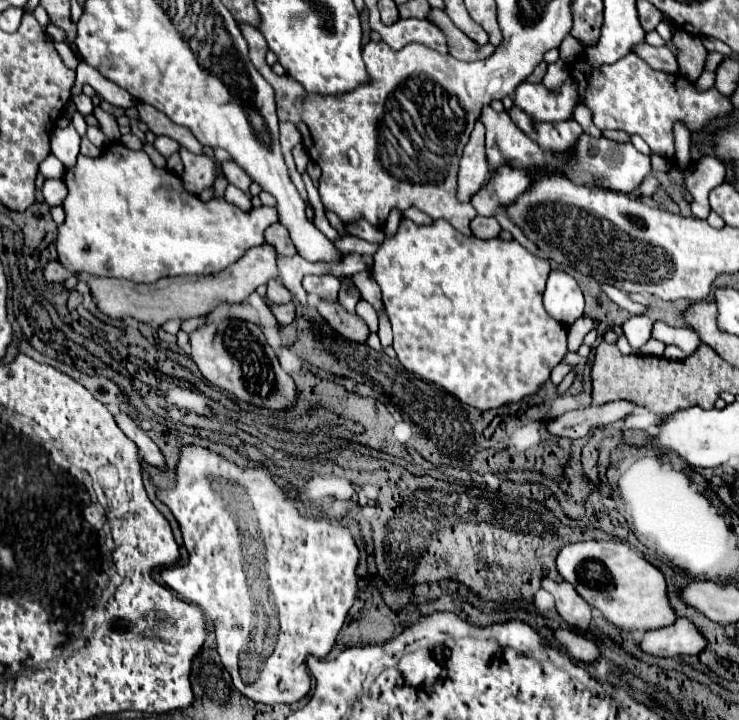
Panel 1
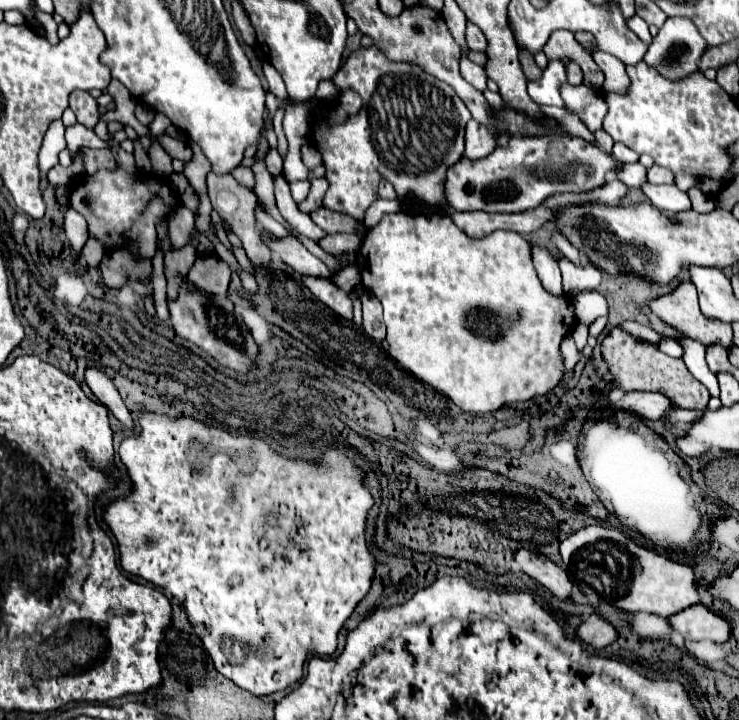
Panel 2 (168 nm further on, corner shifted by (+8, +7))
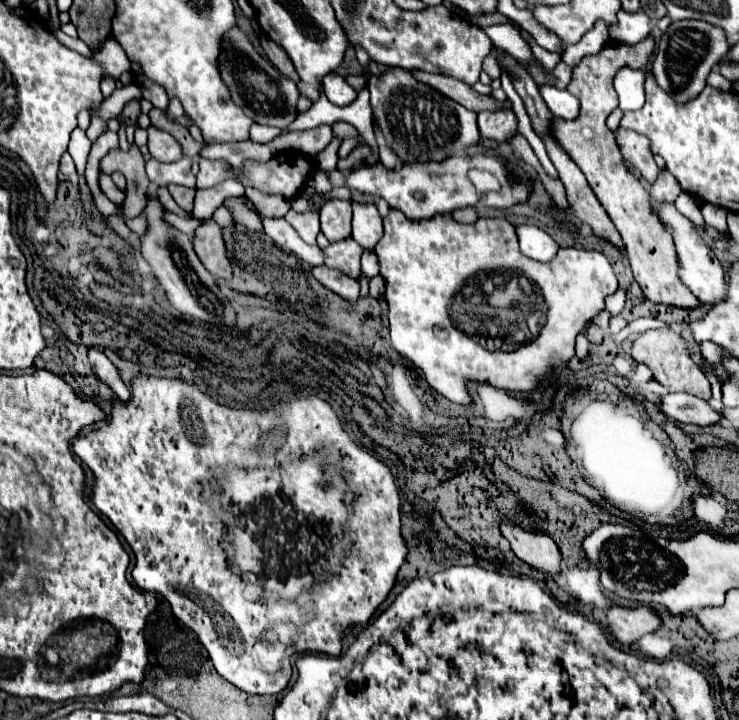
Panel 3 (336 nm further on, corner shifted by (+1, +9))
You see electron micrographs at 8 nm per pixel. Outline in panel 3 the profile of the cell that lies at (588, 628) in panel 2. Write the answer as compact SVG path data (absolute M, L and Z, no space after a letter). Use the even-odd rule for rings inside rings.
M609 606L607 608L607 624L611 636L623 644L629 646L637 642L641 636L651 634L659 628L659 618L645 606L639 608L621 608L621 606Z

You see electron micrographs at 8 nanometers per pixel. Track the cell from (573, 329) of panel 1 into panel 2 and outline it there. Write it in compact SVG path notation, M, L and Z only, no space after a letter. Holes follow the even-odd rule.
M584 290L574 296L574 310L576 310L578 322L592 324L596 318L608 314L608 302L600 292Z

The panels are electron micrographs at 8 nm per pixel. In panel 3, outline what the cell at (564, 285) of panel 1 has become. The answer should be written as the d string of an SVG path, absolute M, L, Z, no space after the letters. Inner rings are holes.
M517 226L517 238L519 238L519 248L525 256L541 262L551 262L557 256L559 244L541 228L537 226Z

